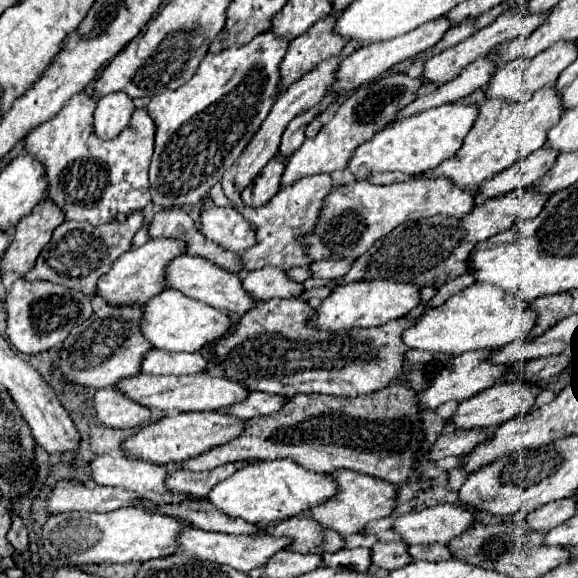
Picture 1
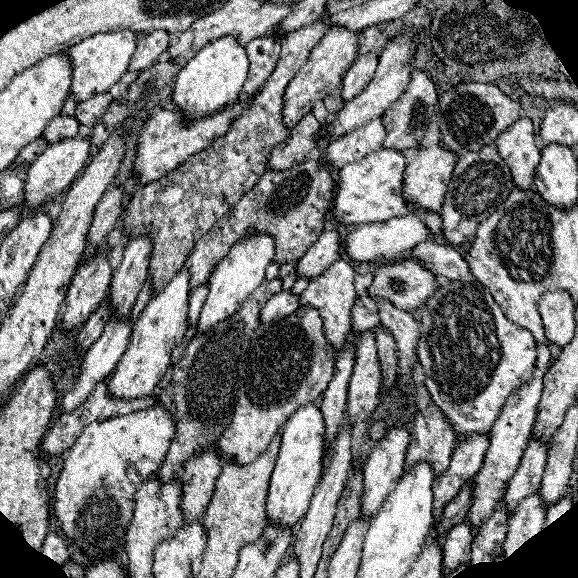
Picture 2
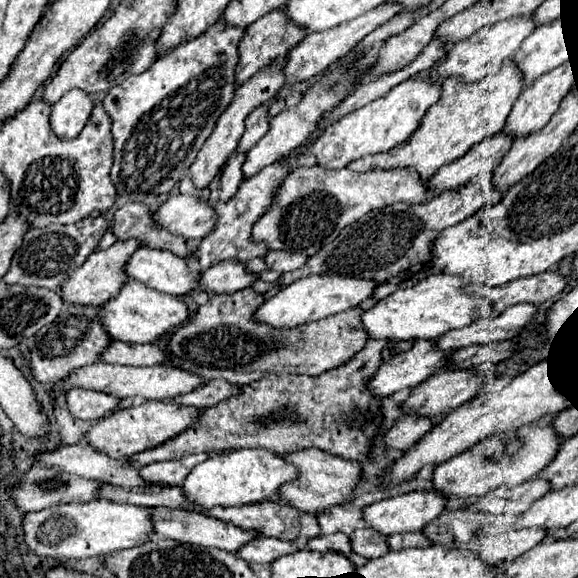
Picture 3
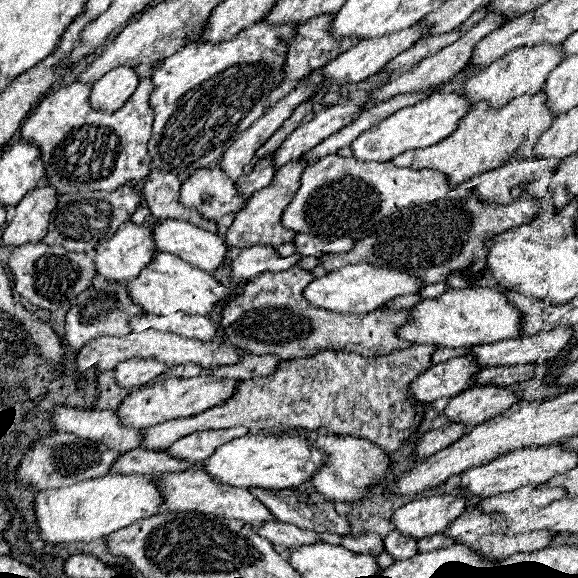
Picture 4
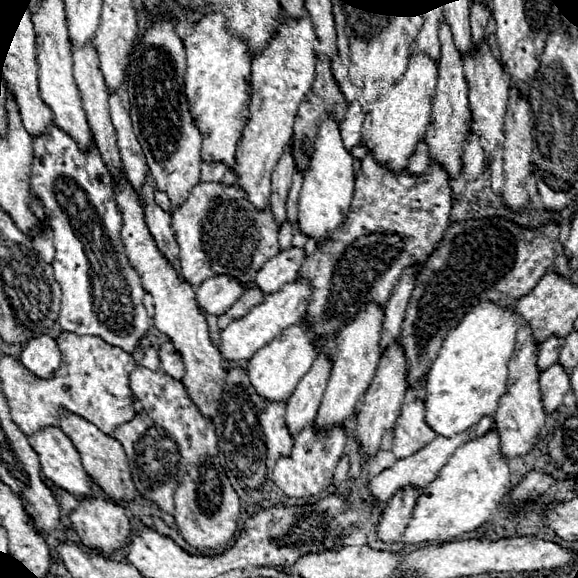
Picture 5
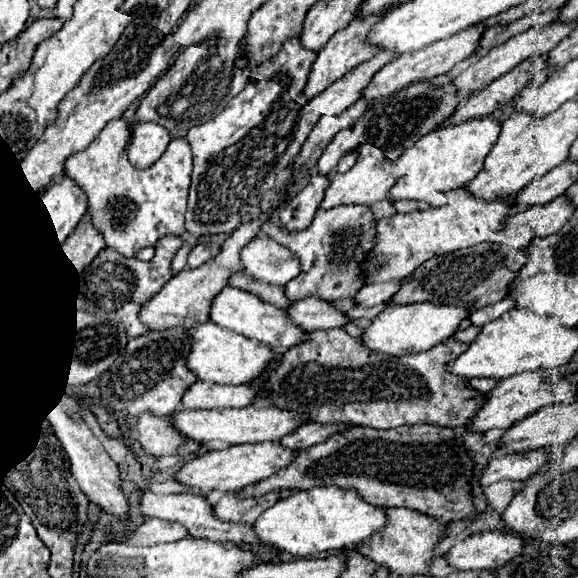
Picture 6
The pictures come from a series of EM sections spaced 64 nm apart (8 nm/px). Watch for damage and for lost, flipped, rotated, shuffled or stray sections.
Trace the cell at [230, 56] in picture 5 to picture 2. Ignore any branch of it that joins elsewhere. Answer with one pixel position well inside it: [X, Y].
[294, 474]

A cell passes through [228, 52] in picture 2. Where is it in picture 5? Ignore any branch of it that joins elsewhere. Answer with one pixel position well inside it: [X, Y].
[467, 380]

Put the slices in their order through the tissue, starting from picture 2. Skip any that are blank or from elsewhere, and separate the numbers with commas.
2, 4, 3, 1, 6, 5

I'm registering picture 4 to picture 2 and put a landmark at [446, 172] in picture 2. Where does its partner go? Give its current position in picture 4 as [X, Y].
[97, 252]

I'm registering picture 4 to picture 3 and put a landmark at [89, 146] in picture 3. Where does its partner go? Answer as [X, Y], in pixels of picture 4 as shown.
[134, 115]

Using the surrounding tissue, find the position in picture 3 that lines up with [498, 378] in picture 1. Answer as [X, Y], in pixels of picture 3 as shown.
[466, 356]

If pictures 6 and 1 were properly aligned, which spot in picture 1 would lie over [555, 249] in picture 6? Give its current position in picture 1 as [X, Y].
[538, 229]

